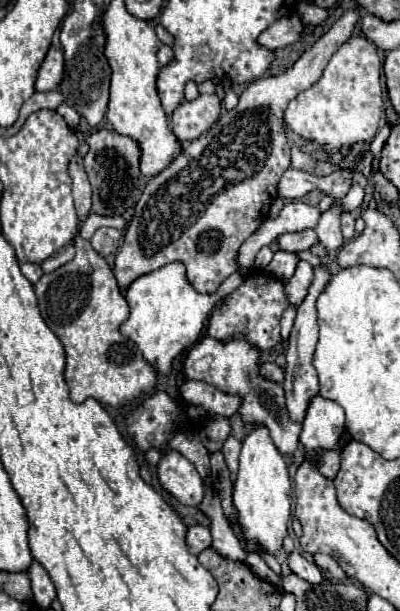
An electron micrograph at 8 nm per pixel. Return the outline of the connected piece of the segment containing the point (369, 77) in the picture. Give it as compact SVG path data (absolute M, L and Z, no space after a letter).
M352 35L332 55L322 77L288 103L284 111L284 125L302 139L324 145L328 151L372 139L378 131L384 111L380 69L382 61L376 45L362 35Z

